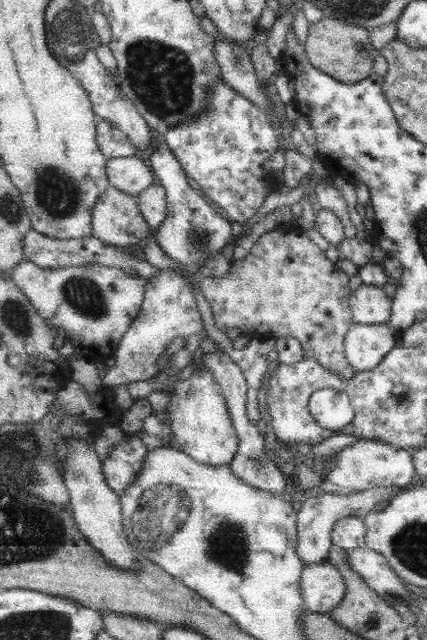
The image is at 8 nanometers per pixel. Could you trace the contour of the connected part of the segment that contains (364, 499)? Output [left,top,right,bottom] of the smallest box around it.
[296,486,409,565]

